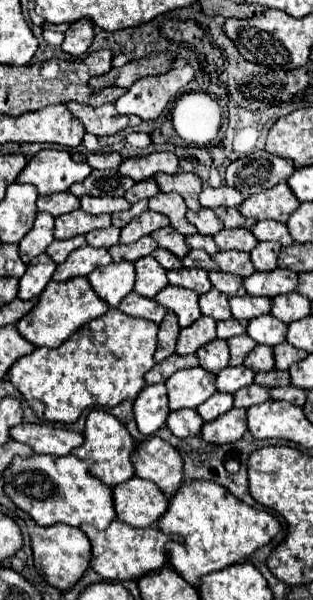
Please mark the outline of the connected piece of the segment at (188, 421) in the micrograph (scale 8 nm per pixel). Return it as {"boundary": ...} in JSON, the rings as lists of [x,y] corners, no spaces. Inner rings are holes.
{"boundary":[[[178,409],[178,411],[170,411],[168,419],[166,419],[166,427],[180,439],[186,437],[194,437],[200,435],[200,429],[204,425],[204,419],[200,417],[200,413],[196,409]]]}

